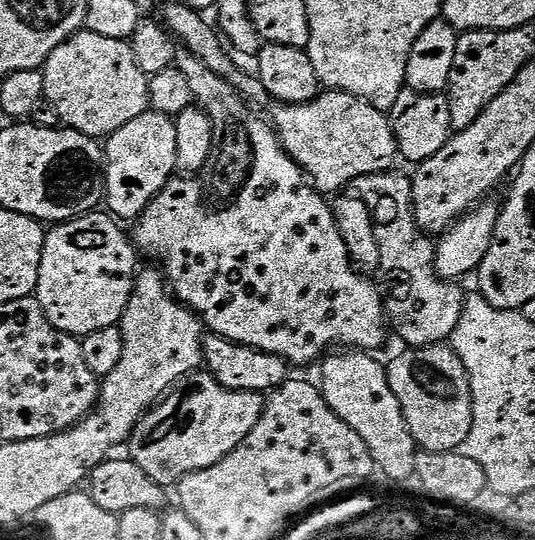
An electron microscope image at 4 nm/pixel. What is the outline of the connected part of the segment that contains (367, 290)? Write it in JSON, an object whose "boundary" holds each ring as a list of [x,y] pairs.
{"boundary":[[[181,50],[177,53],[175,66],[183,78],[187,78],[187,86],[191,86],[196,107],[202,108],[211,118],[213,123],[213,154],[209,157],[209,163],[205,169],[188,178],[170,179],[157,197],[149,203],[147,210],[137,217],[135,227],[135,244],[142,253],[154,256],[157,260],[165,260],[169,269],[164,269],[163,275],[173,293],[180,303],[197,313],[202,325],[212,335],[222,336],[236,344],[251,346],[255,350],[263,350],[267,354],[275,354],[283,358],[286,364],[309,364],[320,361],[330,350],[340,346],[345,350],[377,350],[385,340],[385,328],[387,332],[387,313],[385,300],[381,292],[368,280],[368,275],[362,274],[355,267],[353,260],[347,254],[347,246],[343,246],[343,234],[339,234],[339,226],[333,217],[330,201],[322,193],[313,187],[304,170],[287,154],[287,150],[281,145],[281,139],[277,137],[277,129],[268,119],[256,116],[250,105],[240,92],[236,92],[215,70],[207,70],[199,58],[195,58],[189,51]]]}

